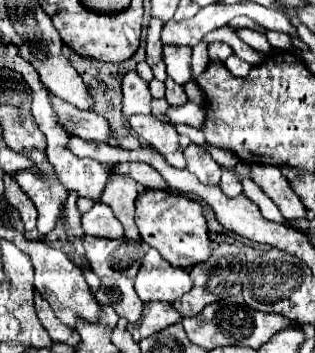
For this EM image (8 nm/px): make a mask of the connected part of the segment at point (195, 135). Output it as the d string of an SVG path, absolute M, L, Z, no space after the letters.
M184 124L176 125L175 128L179 135L187 136L191 142L202 147L205 147L207 145L204 134L201 130Z

